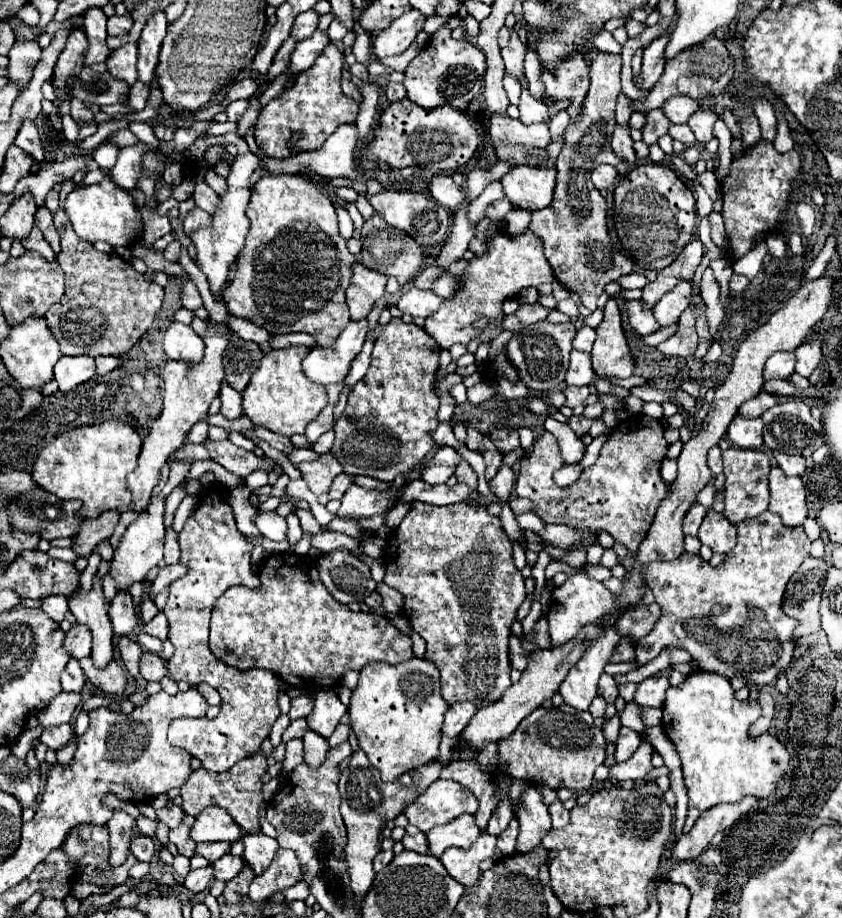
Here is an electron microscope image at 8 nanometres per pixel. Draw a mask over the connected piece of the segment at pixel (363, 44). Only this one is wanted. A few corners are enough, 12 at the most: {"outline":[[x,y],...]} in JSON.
{"outline":[[354,9],[356,61],[368,65],[370,35],[358,25],[360,11]]}

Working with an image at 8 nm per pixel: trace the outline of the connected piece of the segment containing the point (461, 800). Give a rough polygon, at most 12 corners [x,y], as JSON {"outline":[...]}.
{"outline":[[436,779],[408,809],[422,833],[478,809],[456,781]]}

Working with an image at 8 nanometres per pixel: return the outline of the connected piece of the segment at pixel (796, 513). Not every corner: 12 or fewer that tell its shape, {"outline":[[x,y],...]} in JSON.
{"outline":[[780,467],[768,476],[768,511],[786,527],[808,517],[806,489],[800,477]]}

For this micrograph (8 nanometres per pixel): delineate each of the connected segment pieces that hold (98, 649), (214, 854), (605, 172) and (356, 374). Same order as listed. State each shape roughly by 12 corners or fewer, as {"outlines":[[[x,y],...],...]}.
{"outlines":[[[102,583],[72,597],[70,611],[92,631],[92,663],[114,661],[112,623]],[[196,843],[196,855],[210,863],[230,851],[230,843]],[[598,165],[592,171],[596,189],[610,189],[616,183],[618,169]],[[376,335],[366,339],[354,359],[344,387],[352,387],[366,375]]]}

